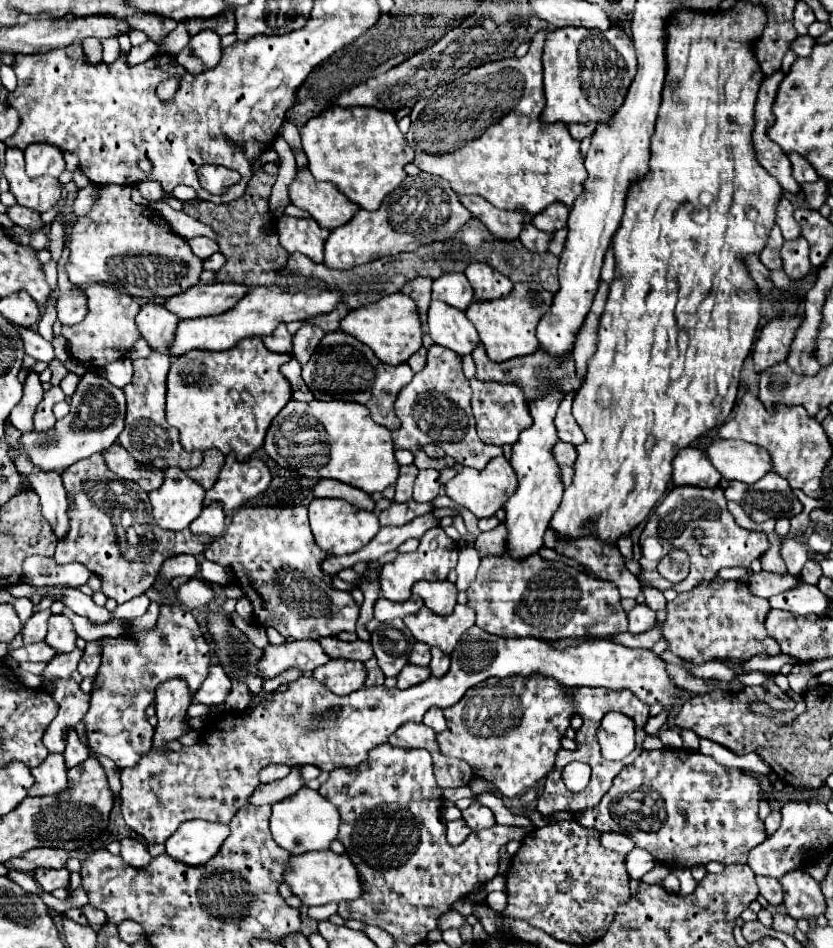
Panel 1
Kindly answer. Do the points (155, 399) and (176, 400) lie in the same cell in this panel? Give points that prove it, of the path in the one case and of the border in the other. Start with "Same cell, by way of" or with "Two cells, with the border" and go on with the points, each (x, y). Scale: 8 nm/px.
Two cells, with the border (171, 356), (171, 368), (166, 382), (166, 420), (167, 423), (176, 427), (176, 430), (179, 430), (180, 442), (185, 451), (198, 451)

